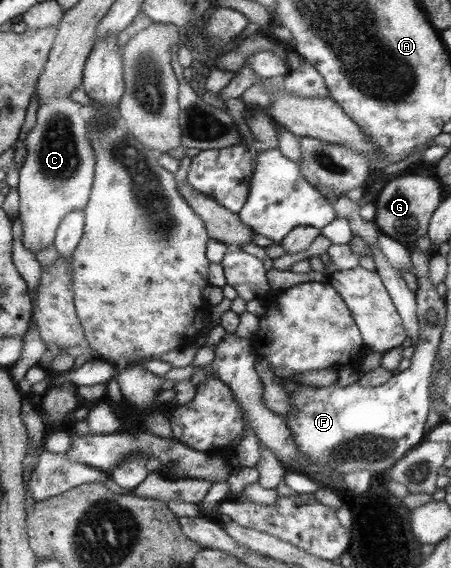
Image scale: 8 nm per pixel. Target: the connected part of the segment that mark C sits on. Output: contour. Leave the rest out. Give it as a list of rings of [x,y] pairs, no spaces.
[[[58,97],[39,104],[35,125],[23,140],[26,155],[19,167],[16,187],[18,219],[21,244],[34,255],[52,246],[57,227],[66,214],[82,211],[88,204],[96,157],[89,145],[87,126],[85,109],[69,97]]]

